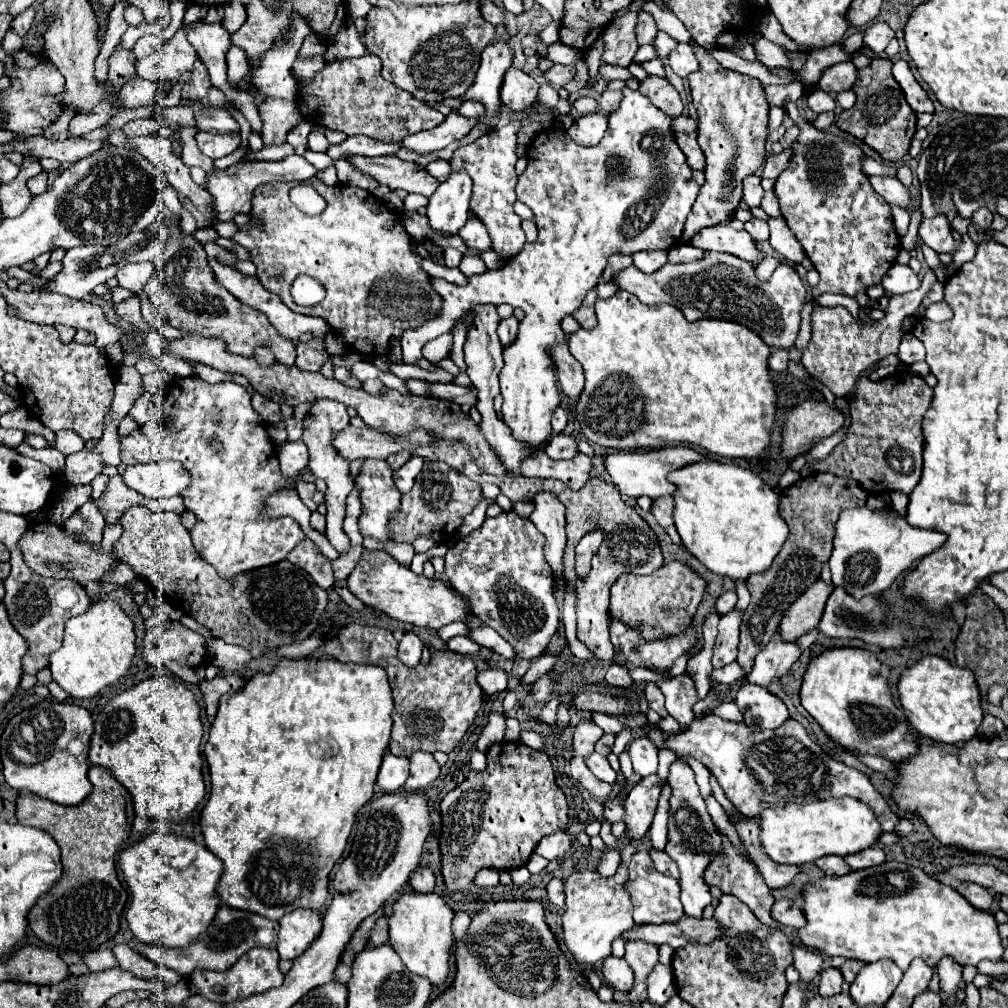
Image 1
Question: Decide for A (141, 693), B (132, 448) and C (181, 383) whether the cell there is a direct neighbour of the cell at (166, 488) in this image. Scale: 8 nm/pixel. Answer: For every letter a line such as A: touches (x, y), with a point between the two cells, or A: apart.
A: apart
B: touches (141, 462)
C: touches (185, 470)

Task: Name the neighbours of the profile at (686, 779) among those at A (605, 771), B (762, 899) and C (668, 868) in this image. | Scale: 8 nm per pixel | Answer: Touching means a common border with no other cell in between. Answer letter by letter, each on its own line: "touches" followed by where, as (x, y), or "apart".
A: apart
B: touches (709, 863)
C: touches (674, 861)

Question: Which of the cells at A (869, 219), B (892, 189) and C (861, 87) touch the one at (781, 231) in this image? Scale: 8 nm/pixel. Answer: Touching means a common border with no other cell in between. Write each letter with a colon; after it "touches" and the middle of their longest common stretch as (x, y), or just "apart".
A: touches (794, 235)
B: apart
C: apart

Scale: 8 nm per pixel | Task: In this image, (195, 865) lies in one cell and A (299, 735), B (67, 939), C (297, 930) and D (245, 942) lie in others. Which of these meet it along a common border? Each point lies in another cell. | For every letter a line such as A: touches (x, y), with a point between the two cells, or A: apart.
A: touches (219, 860)
B: touches (120, 850)
C: apart
D: touches (181, 946)

